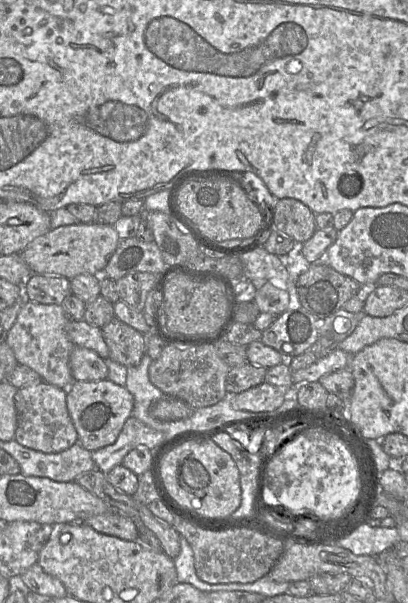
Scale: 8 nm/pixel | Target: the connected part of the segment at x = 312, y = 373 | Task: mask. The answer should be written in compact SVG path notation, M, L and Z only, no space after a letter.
M336 348L306 368L291 370L293 384L319 381L326 374L349 368L352 355Z

